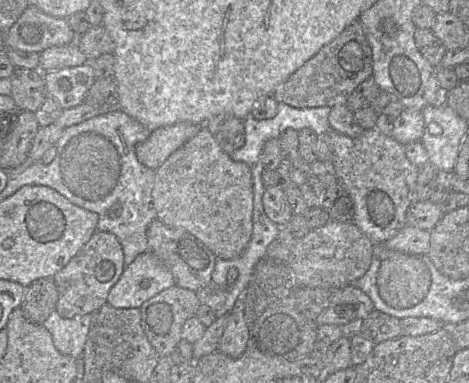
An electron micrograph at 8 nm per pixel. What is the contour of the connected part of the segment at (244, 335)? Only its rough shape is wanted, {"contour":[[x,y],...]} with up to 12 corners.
{"contour":[[243,296],[228,315],[218,351],[239,358],[249,346]]}

